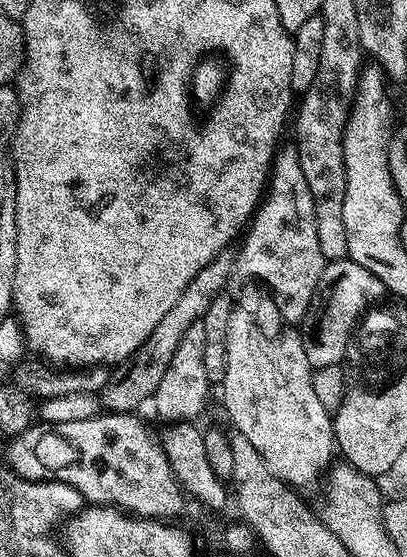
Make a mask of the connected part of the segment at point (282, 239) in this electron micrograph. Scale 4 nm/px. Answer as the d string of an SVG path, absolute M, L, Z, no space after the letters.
M283 147L277 153L266 195L247 227L243 240L240 253L237 251L234 256L235 279L257 280L265 284L272 291L272 300L281 318L299 325L314 298L314 290L322 278L326 261L322 250L318 250L314 198L310 198L310 186L306 186L306 174L302 174L295 147Z

